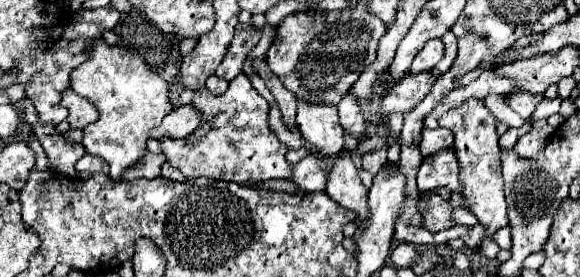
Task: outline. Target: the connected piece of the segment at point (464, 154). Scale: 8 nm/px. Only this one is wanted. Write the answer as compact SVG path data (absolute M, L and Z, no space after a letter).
M467 100L463 106L445 112L439 118L439 126L449 128L455 134L455 152L459 158L459 178L463 184L465 208L477 216L479 224L485 226L483 238L493 238L493 234L507 226L507 202L503 194L503 176L499 162L499 136L497 136L497 120L487 110L481 100Z

